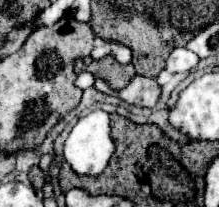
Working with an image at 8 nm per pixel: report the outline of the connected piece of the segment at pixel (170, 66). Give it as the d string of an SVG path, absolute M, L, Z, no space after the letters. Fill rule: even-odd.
M177 47L173 49L173 53L169 55L167 59L167 71L169 73L181 73L181 71L191 71L193 67L197 67L199 63L199 57L195 53L191 53L189 49L185 47Z

